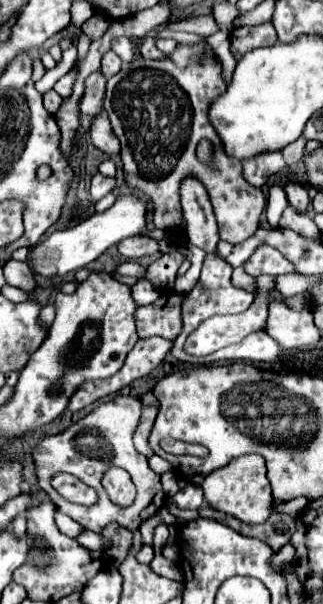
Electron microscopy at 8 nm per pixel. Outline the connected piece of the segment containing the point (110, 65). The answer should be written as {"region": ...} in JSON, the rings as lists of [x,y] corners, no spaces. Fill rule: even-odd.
{"region":[[[106,52],[102,58],[100,72],[104,74],[104,78],[112,78],[112,74],[120,72],[120,66],[122,66],[122,60],[114,52]]]}

